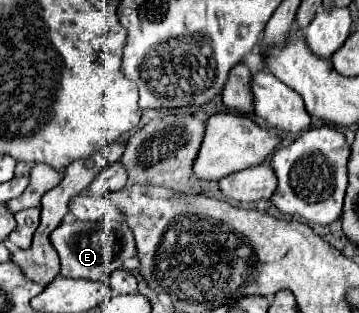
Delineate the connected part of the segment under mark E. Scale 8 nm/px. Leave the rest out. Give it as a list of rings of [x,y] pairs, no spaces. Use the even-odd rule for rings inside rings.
[[[65,220],[57,230],[51,232],[51,242],[61,258],[61,276],[63,278],[85,278],[85,280],[103,280],[115,268],[123,264],[125,258],[137,254],[133,232],[127,224],[117,222],[81,222],[81,220]]]

